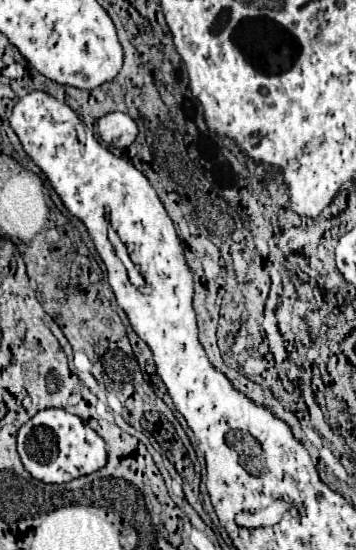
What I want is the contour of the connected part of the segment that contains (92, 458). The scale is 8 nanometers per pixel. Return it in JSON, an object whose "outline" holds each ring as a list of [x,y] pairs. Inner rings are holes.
{"outline":[[[64,409],[38,411],[22,425],[18,431],[18,455],[30,475],[42,483],[70,483],[72,479],[102,469],[108,461],[104,439],[80,417],[70,415]]]}

